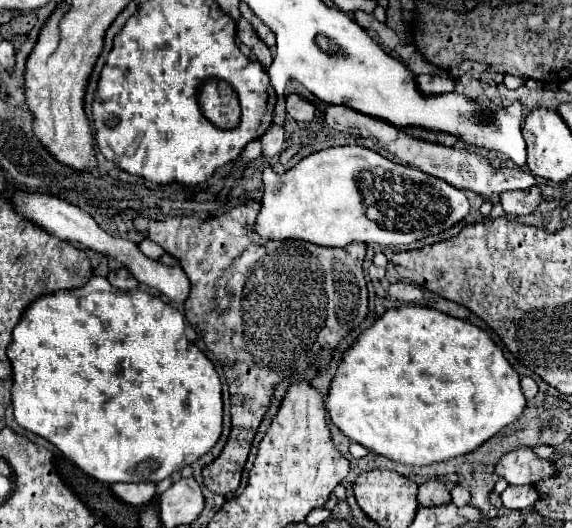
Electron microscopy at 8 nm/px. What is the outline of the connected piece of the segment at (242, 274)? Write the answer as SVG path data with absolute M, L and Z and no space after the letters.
M250 200L250 204L242 204L210 220L172 216L166 220L148 218L146 224L146 236L180 260L182 270L190 280L190 296L184 302L186 318L202 334L206 348L220 362L228 382L232 430L220 456L202 470L204 486L222 496L240 486L250 444L270 406L272 388L282 378L290 378L310 364L326 368L336 344L368 314L368 292L362 274L364 244L354 242L344 248L322 248L298 240L264 240L258 238L258 232L254 230L258 214L260 200Z

